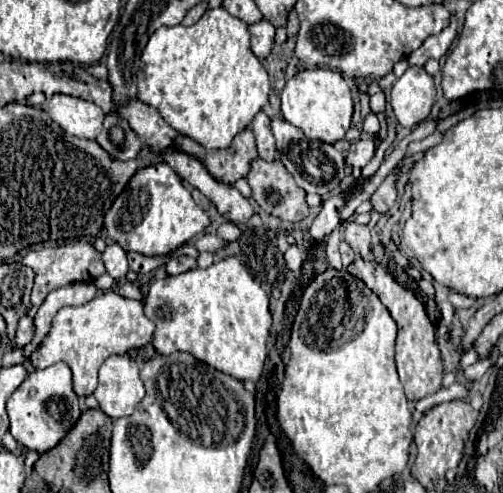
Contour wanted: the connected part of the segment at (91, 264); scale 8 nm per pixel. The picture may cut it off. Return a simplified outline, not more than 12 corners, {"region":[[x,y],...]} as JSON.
{"region":[[88,241],[32,249],[32,303],[52,289],[92,283],[106,273]]}

